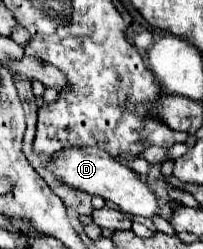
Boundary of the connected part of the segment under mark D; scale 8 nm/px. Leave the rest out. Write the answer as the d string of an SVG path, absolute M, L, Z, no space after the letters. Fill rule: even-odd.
M63 148L61 152L57 152L57 156L49 158L47 168L67 188L73 188L91 196L101 196L103 200L111 200L115 206L119 206L127 214L155 216L159 212L155 192L149 188L149 184L141 182L133 170L129 170L123 162L115 160L101 148Z

